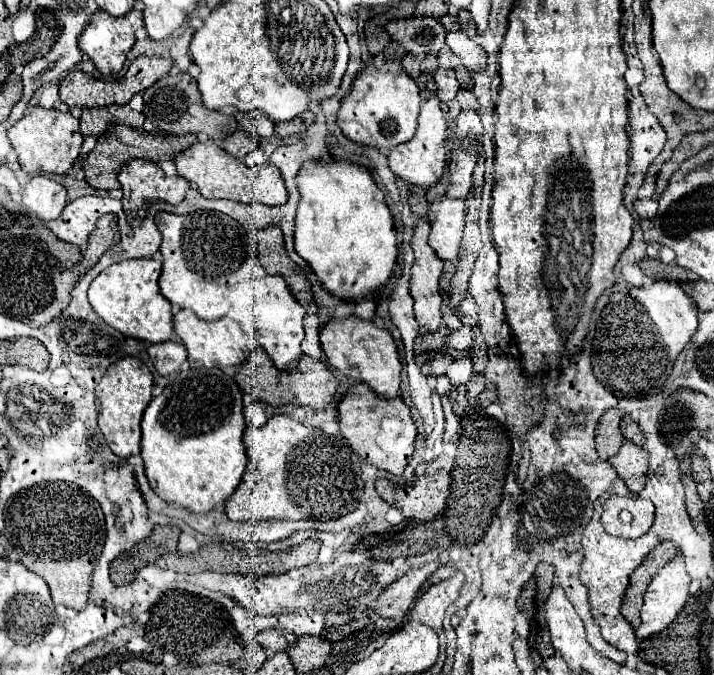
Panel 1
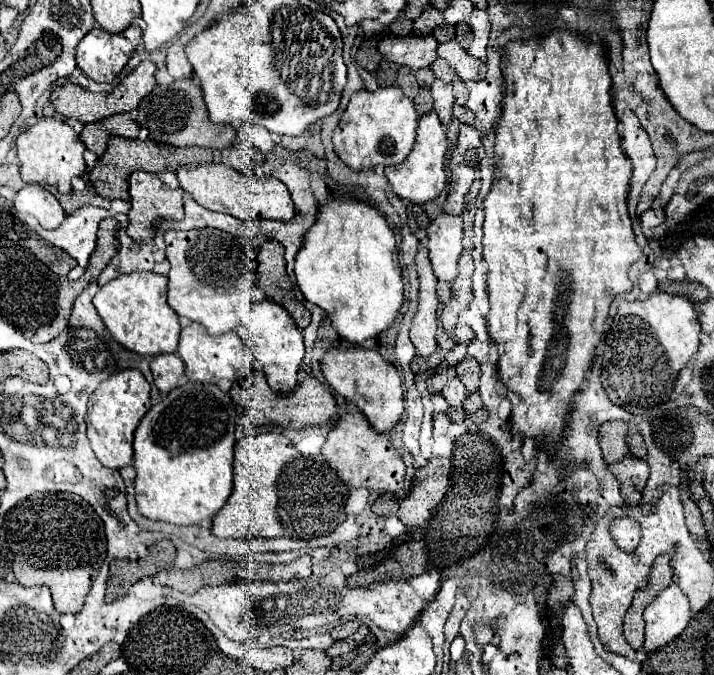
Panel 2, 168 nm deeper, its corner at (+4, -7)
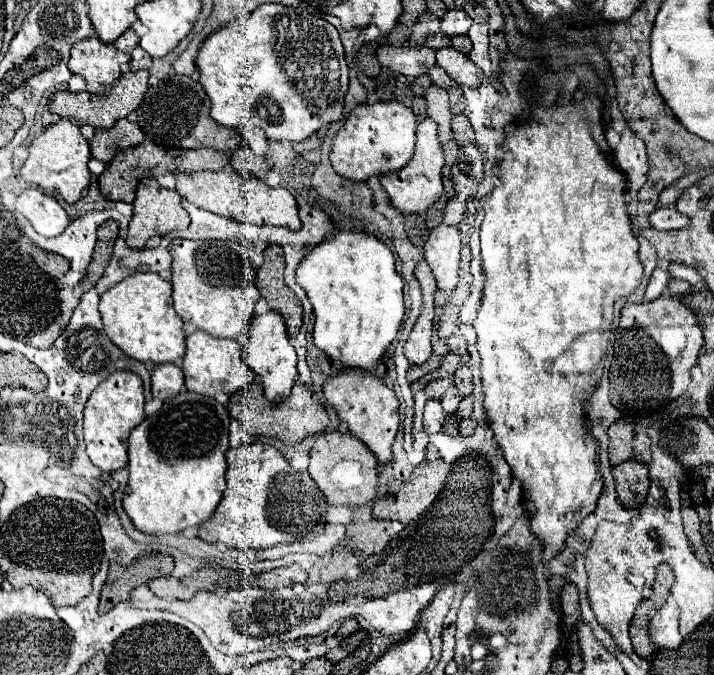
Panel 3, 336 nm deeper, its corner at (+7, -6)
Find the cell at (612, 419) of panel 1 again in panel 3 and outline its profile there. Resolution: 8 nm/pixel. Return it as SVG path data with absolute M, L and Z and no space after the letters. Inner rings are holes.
M616 421L610 429L610 463L620 465L622 461L628 461L632 457L632 441L634 441L634 423L628 421Z

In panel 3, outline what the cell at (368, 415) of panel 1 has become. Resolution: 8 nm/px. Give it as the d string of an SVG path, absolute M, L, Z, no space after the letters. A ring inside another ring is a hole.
M322 433L314 441L310 449L310 465L308 475L316 481L318 489L322 491L324 499L330 505L346 505L346 507L360 507L370 503L376 497L378 487L378 469L376 457L360 443L360 439L352 437L350 433Z

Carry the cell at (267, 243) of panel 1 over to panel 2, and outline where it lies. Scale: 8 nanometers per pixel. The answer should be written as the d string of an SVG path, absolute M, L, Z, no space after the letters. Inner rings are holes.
M267 240L259 246L259 288L267 294L267 298L281 304L295 320L297 328L303 330L311 322L311 312L297 300L293 292L293 284L289 282L289 276L285 272L285 258L283 258L283 246L275 240Z

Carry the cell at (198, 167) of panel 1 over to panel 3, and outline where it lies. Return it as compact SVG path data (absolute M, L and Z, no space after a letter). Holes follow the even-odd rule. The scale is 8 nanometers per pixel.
M198 171L198 173L178 173L176 191L192 205L206 209L210 213L222 215L226 219L246 221L252 225L278 225L290 231L300 231L302 223L298 217L298 205L294 195L284 187L268 187L262 179L244 177L234 171Z

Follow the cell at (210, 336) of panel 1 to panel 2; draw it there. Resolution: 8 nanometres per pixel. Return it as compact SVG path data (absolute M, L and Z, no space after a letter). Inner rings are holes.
M195 322L185 326L181 330L181 340L179 340L179 356L185 362L185 374L191 382L201 382L201 384L217 384L219 380L239 380L245 378L253 370L253 354L245 348L237 332L227 332L219 336L207 334L207 330Z

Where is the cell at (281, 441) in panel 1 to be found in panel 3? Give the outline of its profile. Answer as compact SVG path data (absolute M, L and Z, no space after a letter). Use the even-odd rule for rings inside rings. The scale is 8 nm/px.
M250 443L226 453L226 491L214 515L200 525L198 537L236 549L266 549L278 543L316 537L326 527L328 503L306 471L294 471L280 451Z

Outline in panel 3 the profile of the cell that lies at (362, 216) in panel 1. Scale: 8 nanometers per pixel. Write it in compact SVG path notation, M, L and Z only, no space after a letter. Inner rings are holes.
M338 231L308 253L296 271L296 281L308 293L314 309L314 345L344 369L362 369L364 373L372 373L388 345L396 339L404 319L400 301L396 301L396 291L390 291L390 249L372 235L364 235L360 231Z

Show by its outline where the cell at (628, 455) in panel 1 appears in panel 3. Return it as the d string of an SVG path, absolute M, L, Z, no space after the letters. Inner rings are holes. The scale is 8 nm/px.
M624 461L612 469L618 501L628 509L642 507L648 493L648 467L638 461Z

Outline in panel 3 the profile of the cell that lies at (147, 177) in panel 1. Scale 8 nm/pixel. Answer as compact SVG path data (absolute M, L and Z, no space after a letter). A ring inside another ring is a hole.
M142 179L138 183L136 199L134 199L134 217L130 221L130 229L128 229L128 237L126 237L128 247L144 249L148 239L164 237L168 231L186 229L188 225L190 225L190 219L188 219L186 209L182 207L182 197L178 191L170 191L170 189L160 187L156 179Z

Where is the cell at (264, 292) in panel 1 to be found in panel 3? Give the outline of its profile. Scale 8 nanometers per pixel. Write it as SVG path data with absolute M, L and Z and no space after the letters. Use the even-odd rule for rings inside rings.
M268 311L266 315L254 317L250 323L250 331L248 331L248 345L242 351L242 359L246 361L246 365L250 367L250 371L254 375L260 375L262 379L262 387L264 387L264 397L268 401L284 401L288 399L292 385L296 381L296 351L290 345L288 333L286 333L286 325L280 313Z

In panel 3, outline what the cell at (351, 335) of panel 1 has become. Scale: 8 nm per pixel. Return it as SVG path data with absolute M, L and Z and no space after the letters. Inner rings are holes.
M344 369L324 385L326 401L336 409L340 421L348 425L350 435L360 439L378 459L378 465L386 465L392 459L392 443L400 425L398 397L378 377L360 373L358 369Z

